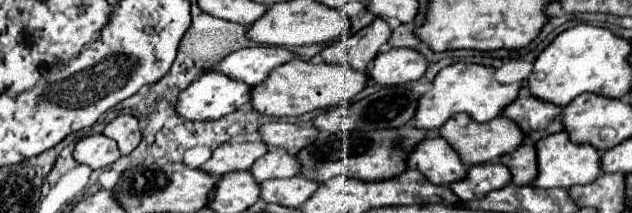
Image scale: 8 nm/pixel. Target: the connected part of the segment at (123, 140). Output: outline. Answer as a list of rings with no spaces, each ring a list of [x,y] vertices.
[[[119,115],[105,127],[103,135],[117,141],[121,155],[129,155],[141,141],[139,121],[133,115]]]

